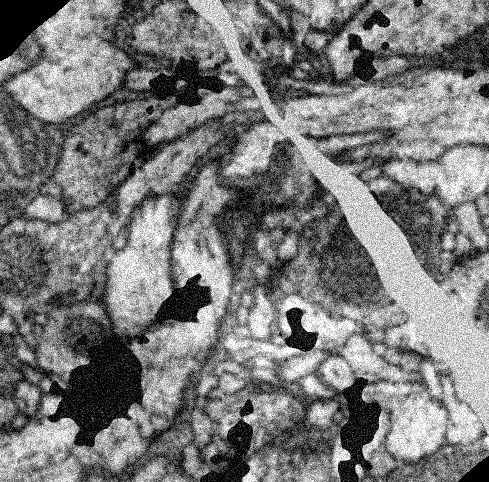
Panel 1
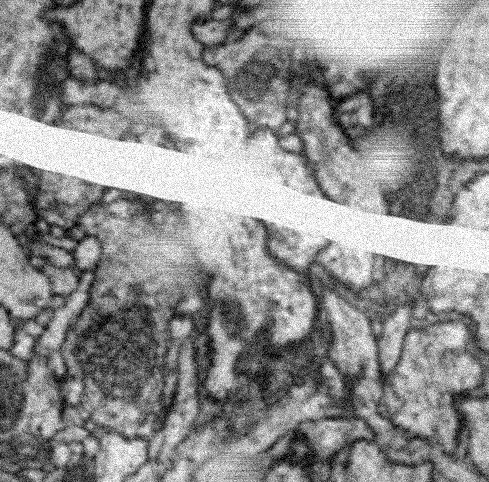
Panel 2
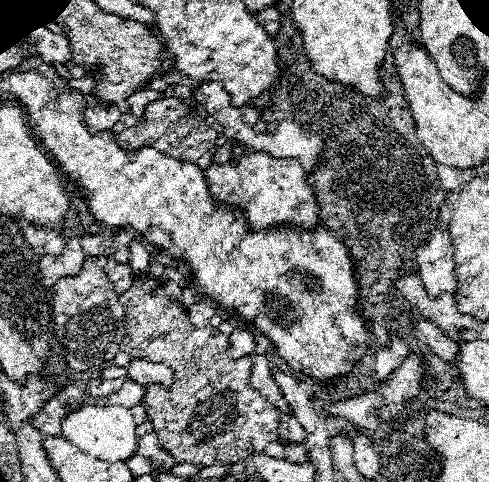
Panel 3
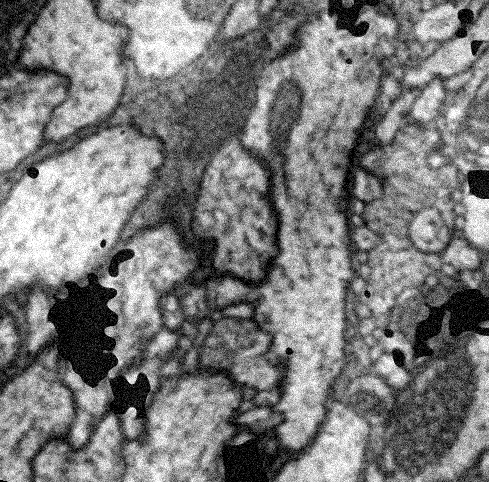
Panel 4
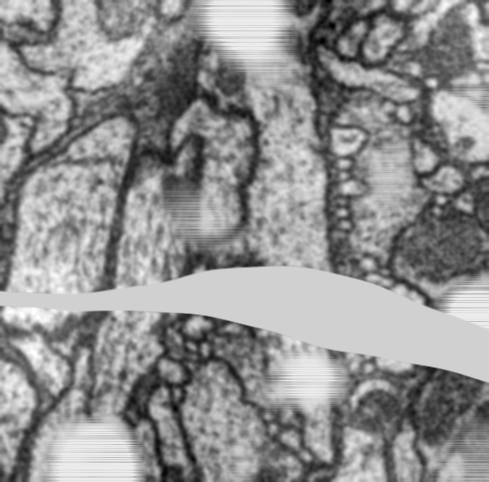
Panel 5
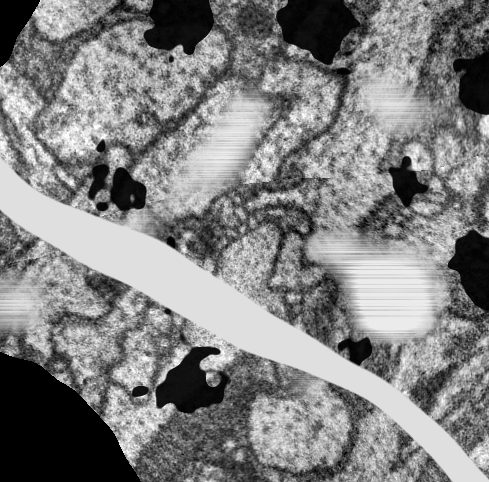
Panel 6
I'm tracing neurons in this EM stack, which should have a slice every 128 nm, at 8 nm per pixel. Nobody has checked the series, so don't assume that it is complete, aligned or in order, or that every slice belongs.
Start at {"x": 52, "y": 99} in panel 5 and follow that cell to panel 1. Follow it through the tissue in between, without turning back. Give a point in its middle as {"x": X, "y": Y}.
{"x": 80, "y": 69}

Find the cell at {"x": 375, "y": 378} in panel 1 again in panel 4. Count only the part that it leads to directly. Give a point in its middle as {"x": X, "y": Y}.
{"x": 459, "y": 253}

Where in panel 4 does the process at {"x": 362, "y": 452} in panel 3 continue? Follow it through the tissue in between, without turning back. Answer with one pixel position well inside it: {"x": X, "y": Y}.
{"x": 442, "y": 22}

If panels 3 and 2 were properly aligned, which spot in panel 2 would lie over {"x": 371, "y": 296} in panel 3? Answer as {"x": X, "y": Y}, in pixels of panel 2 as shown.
{"x": 314, "y": 364}

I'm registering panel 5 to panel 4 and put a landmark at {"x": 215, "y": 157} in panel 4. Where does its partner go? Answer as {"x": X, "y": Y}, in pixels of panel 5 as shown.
{"x": 171, "y": 138}

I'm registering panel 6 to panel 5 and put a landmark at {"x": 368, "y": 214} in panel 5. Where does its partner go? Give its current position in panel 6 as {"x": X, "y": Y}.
{"x": 420, "y": 237}

